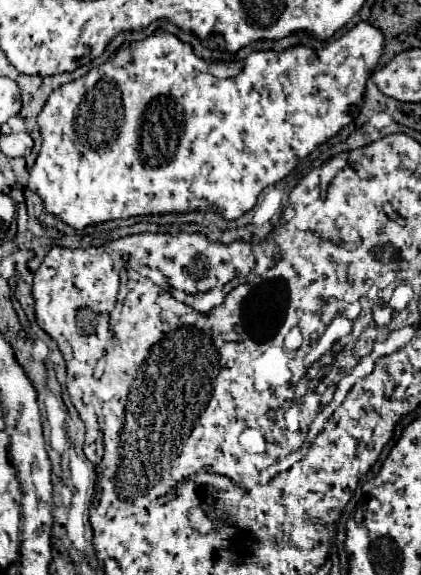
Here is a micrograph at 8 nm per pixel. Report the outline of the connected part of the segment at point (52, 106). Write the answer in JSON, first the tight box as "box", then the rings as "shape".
{"box":[29,22,385,230],"shape":[[[359,22],[357,26],[353,26],[349,32],[345,32],[341,38],[337,38],[337,40],[333,40],[331,44],[327,44],[325,48],[321,48],[321,50],[313,50],[313,48],[307,48],[307,46],[301,46],[303,50],[299,52],[297,50],[297,46],[293,46],[293,48],[287,48],[287,50],[283,50],[283,52],[273,52],[273,50],[261,50],[261,52],[251,52],[247,58],[243,58],[241,61],[235,61],[241,63],[241,72],[237,74],[237,76],[233,76],[233,78],[217,78],[217,76],[213,76],[211,72],[209,72],[209,62],[207,60],[203,60],[203,58],[199,58],[195,52],[193,52],[193,46],[191,44],[187,44],[187,42],[181,42],[177,36],[173,36],[173,34],[169,34],[169,32],[163,32],[163,30],[157,30],[155,34],[151,34],[151,36],[147,36],[145,40],[137,40],[135,42],[135,48],[133,48],[133,52],[131,52],[131,62],[127,64],[127,66],[115,66],[111,60],[107,60],[105,64],[101,64],[101,66],[93,66],[85,76],[81,76],[81,78],[77,78],[77,80],[73,80],[73,82],[69,82],[69,84],[63,84],[63,86],[59,86],[57,90],[53,90],[51,92],[51,96],[47,98],[47,102],[45,102],[45,106],[43,106],[43,110],[39,112],[39,116],[37,116],[37,124],[39,124],[39,130],[41,130],[41,136],[43,136],[43,146],[41,146],[41,152],[39,152],[39,156],[37,156],[37,160],[35,160],[35,164],[33,164],[33,168],[31,168],[31,176],[29,176],[29,190],[33,190],[35,194],[39,194],[39,198],[43,200],[43,210],[47,212],[47,214],[53,214],[53,216],[57,216],[59,220],[63,220],[65,224],[69,224],[71,228],[77,228],[77,230],[83,230],[85,226],[91,226],[91,224],[101,224],[101,222],[107,222],[107,220],[117,220],[117,218],[129,218],[129,216],[143,216],[143,214],[185,214],[185,212],[195,212],[195,210],[211,210],[211,212],[217,212],[217,214],[221,214],[225,220],[237,220],[237,218],[241,218],[245,212],[249,212],[253,206],[255,206],[255,202],[257,202],[257,196],[267,188],[267,186],[273,186],[275,182],[279,182],[279,180],[283,180],[305,156],[309,156],[317,146],[321,146],[323,142],[327,142],[329,138],[333,138],[341,128],[345,128],[347,124],[351,124],[355,118],[357,118],[357,114],[359,114],[359,106],[361,106],[361,102],[363,102],[363,92],[365,92],[365,82],[367,82],[367,78],[371,76],[371,72],[373,72],[373,68],[377,66],[377,62],[379,62],[379,56],[383,54],[383,48],[385,48],[385,36],[383,36],[383,32],[379,30],[379,28],[375,28],[375,26],[371,26],[369,22]]]}

